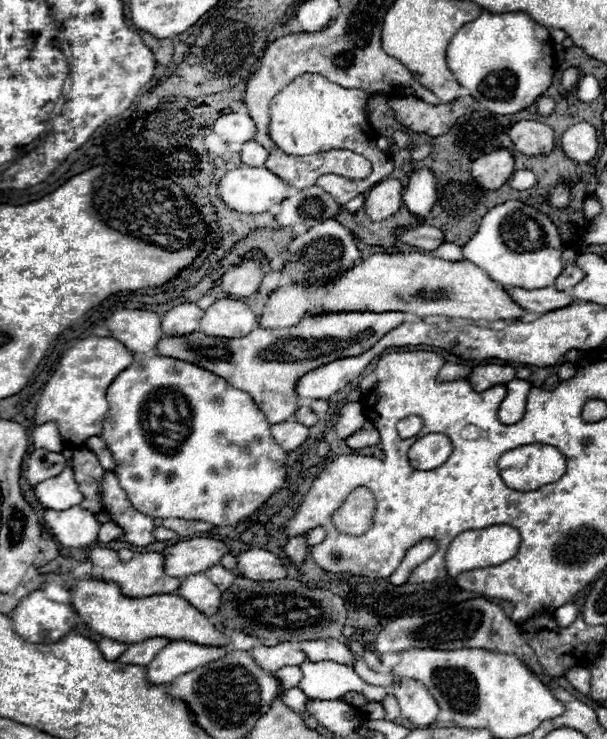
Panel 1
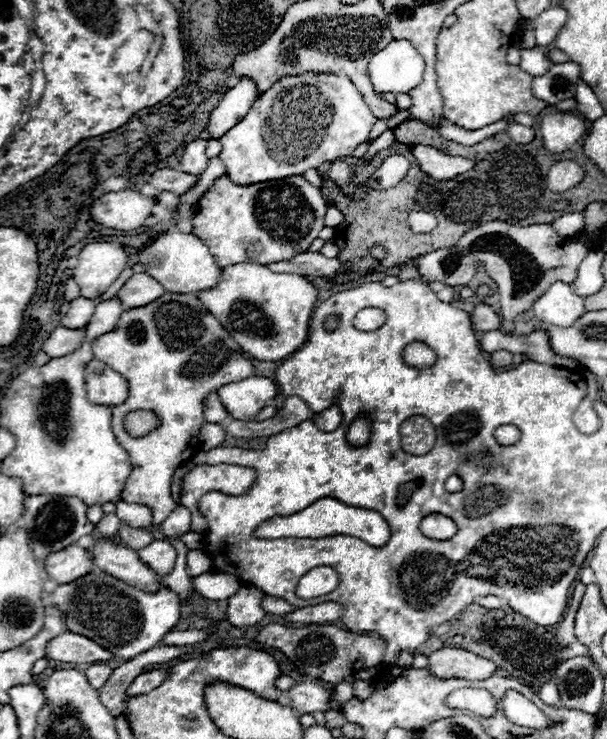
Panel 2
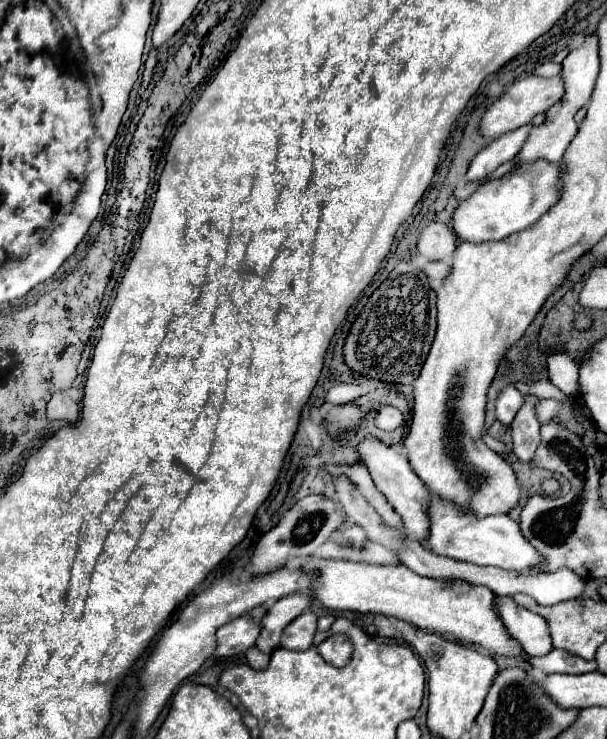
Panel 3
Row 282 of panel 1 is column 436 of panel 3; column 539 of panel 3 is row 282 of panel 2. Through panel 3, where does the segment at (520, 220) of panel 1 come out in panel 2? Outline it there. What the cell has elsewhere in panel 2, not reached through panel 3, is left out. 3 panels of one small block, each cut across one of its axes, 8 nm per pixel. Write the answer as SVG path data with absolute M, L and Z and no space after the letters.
M554 282L550 288L532 304L532 310L538 320L556 324L556 326L570 326L576 318L584 314L584 298L576 296L566 282Z

